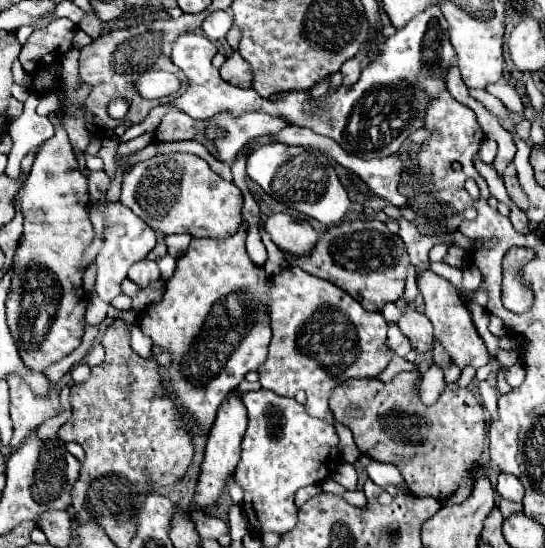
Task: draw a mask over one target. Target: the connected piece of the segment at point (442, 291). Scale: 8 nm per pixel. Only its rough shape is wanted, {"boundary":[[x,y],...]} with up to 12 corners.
{"boundary":[[432,271],[418,279],[424,313],[452,361],[488,365],[456,289]]}

